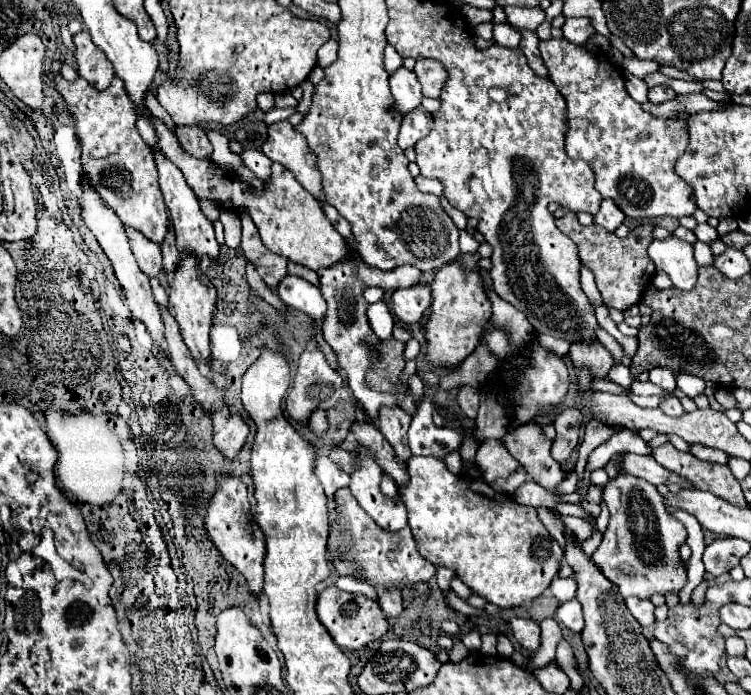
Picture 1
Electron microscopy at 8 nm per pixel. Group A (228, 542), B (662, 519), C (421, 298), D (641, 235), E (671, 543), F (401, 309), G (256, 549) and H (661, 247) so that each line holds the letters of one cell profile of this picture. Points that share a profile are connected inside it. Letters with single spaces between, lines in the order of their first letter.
A G
B E
C F
D
H

